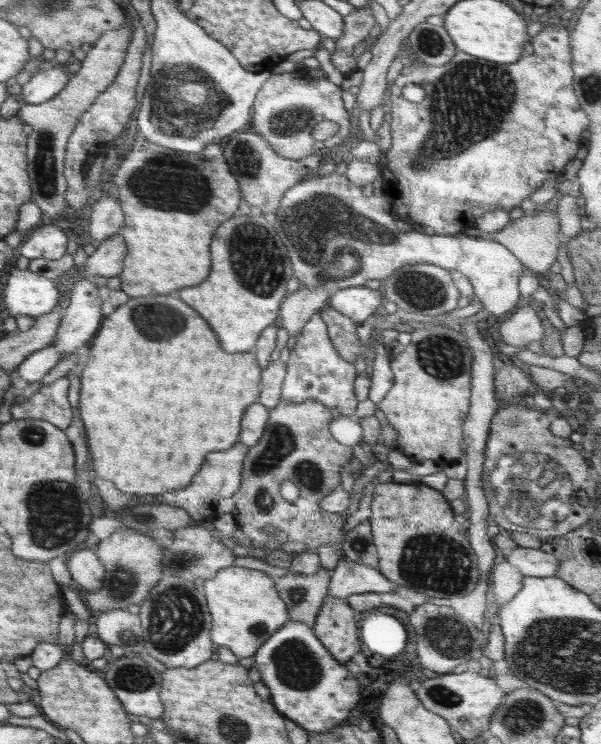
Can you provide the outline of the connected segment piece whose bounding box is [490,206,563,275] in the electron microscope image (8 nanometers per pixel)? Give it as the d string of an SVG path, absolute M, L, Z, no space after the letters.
M542 206L534 216L524 216L519 220L511 221L502 230L491 233L490 238L506 246L511 253L533 273L546 275L549 266L557 261L557 254L563 236L559 230L559 221L556 218L556 209L548 210Z

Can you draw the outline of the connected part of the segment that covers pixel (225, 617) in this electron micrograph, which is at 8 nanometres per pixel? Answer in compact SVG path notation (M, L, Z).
M237 563L234 567L220 569L214 578L202 584L201 589L212 618L212 643L218 648L229 649L239 659L253 657L274 632L290 621L286 603L278 596L275 582L263 571Z

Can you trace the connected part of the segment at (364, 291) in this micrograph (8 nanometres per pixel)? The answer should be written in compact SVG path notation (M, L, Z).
M358 286L334 292L330 295L327 306L364 326L367 321L374 319L377 309L383 303L381 290Z

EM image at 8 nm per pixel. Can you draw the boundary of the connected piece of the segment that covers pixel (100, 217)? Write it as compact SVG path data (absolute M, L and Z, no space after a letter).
M109 195L98 196L91 207L92 214L89 217L88 225L90 234L97 245L121 231L125 218L120 201Z

